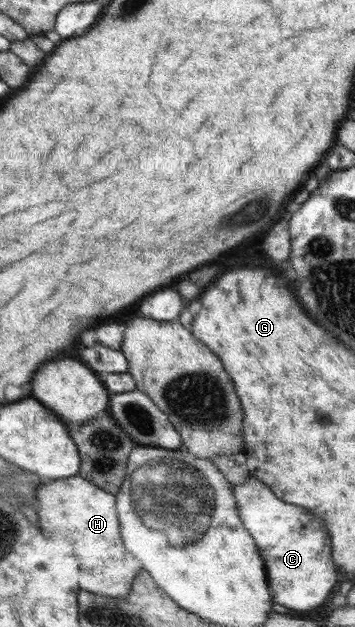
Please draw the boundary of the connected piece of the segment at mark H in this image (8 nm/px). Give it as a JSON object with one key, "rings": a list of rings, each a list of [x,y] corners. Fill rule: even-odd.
{"rings":[[[81,474],[47,482],[47,486],[41,488],[43,490],[39,490],[39,510],[37,510],[39,524],[43,530],[59,534],[74,547],[75,556],[79,558],[79,570],[81,570],[77,588],[89,590],[99,596],[125,598],[131,592],[131,586],[139,570],[143,568],[142,562],[130,554],[123,542],[121,528],[119,528],[121,523],[118,519],[117,496],[98,487],[90,479],[83,478]]]}

